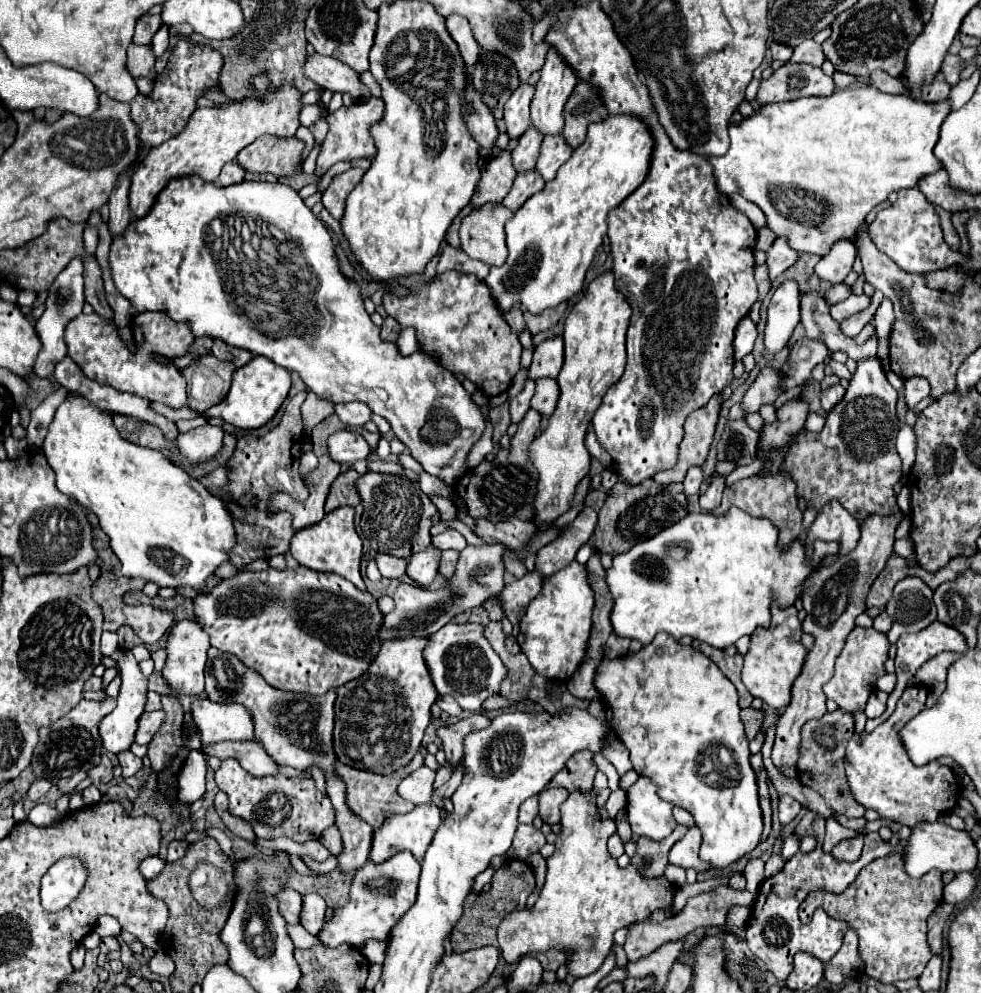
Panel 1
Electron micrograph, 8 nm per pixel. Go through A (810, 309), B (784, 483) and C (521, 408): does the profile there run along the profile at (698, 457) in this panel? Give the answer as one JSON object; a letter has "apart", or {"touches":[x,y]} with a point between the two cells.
{"A":"apart","B":"apart","C":"apart"}

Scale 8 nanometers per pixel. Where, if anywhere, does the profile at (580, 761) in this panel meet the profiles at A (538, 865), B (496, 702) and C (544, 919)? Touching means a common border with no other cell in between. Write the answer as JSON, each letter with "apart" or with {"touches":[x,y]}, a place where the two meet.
{"A":"apart","B":"apart","C":{"touches":[581,790]}}

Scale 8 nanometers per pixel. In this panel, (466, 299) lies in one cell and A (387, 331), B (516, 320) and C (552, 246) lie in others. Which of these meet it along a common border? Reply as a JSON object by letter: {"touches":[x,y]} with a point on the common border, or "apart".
{"A":{"touches":[395,321]},"B":{"touches":[508,325]},"C":{"touches":[492,297]}}

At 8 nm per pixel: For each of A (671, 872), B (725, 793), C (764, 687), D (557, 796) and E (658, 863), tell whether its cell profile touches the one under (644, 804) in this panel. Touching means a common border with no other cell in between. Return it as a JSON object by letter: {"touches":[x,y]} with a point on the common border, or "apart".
{"A":"apart","B":{"touches":[657,789]},"C":"apart","D":"apart","E":{"touches":[659,840]}}

